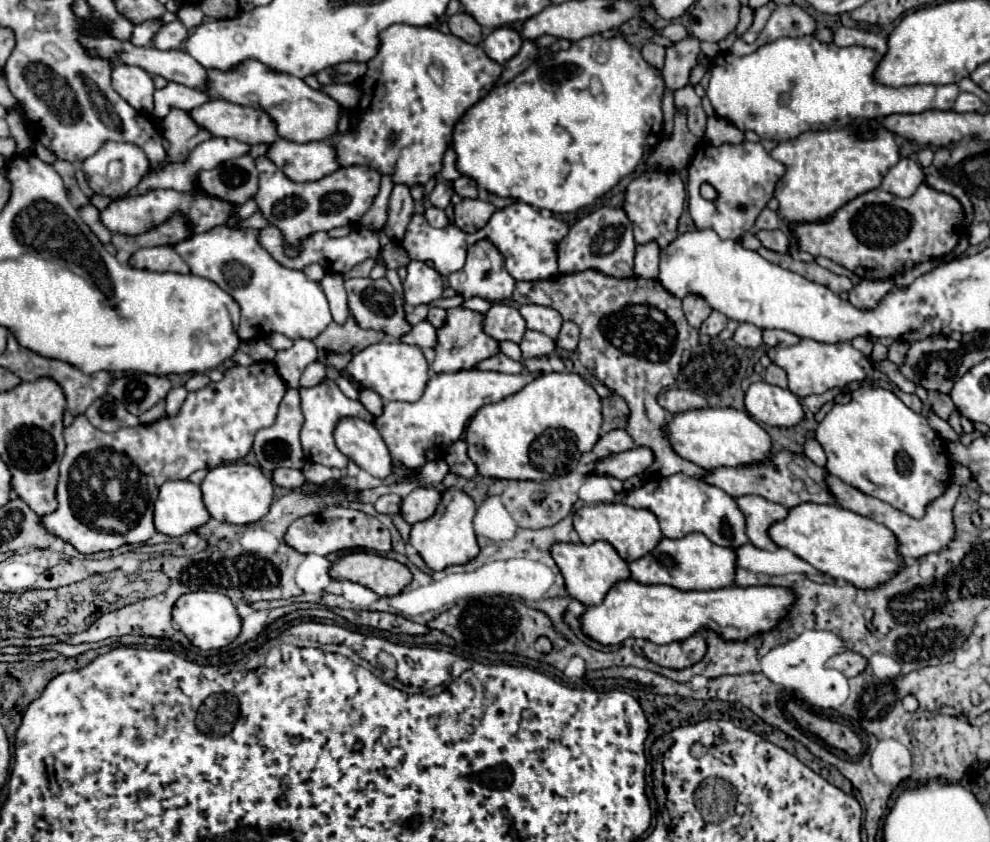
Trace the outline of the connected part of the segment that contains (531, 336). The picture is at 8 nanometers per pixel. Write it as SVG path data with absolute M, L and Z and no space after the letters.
M527 330L519 346L523 350L523 358L539 358L539 356L547 356L555 350L555 340L543 332Z

